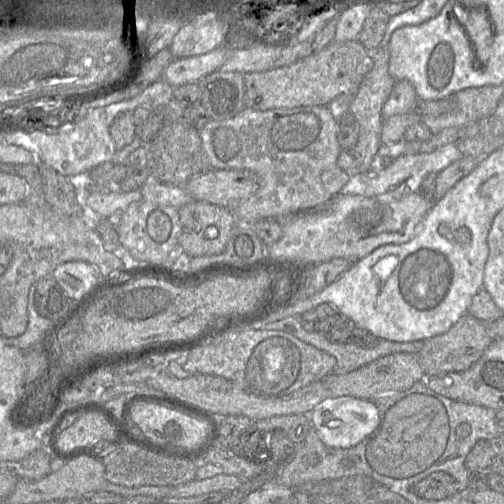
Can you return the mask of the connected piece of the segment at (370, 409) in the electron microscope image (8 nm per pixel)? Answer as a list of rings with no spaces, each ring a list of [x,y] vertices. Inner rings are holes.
[[[343,396],[325,399],[316,405],[310,413],[310,422],[327,447],[351,448],[377,429],[380,417],[372,400]]]

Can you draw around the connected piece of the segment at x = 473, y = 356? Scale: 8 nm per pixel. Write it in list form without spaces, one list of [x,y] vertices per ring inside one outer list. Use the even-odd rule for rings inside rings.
[[[465,314],[447,332],[417,341],[424,342],[422,349],[417,354],[419,363],[426,377],[434,377],[469,369],[481,358],[485,349],[493,341],[493,337],[487,330],[486,322]]]

